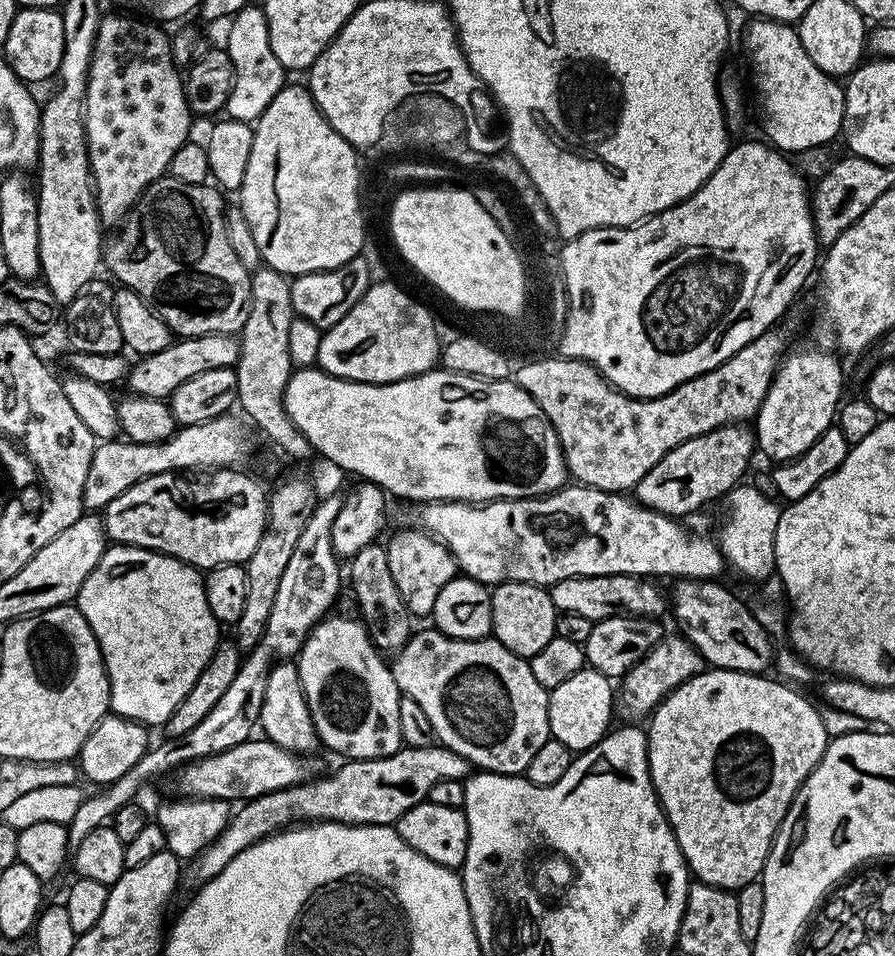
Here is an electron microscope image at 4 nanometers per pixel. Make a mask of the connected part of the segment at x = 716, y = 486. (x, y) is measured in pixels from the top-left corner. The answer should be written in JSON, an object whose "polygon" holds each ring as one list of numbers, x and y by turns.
{"polygon":[[727,424,706,434,698,434,698,438,690,438,664,455,662,462,658,462,658,466,654,466,650,474,646,474,646,478,636,484,635,499,648,508,661,512,663,516,685,518,691,512,698,511,703,504,708,504,719,496,720,499,727,497,745,479,752,452,754,456,756,451,753,429,744,424]]}

